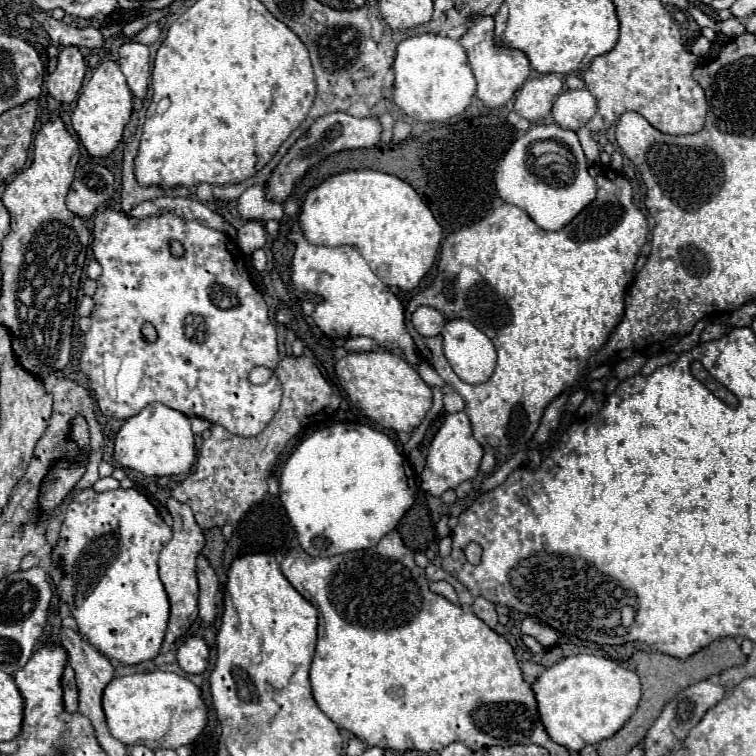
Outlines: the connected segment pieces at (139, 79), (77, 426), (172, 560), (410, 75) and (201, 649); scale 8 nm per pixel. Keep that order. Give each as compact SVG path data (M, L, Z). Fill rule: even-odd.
M128 41L120 47L118 65L128 81L128 87L134 97L144 99L148 91L148 77L150 77L150 55L148 47L136 41Z
M76 417L72 421L72 431L70 431L70 437L82 447L82 449L88 449L88 425L82 417Z
M168 499L166 507L170 511L174 525L172 525L172 539L164 545L162 553L160 553L160 561L158 561L158 573L160 573L160 581L166 589L168 601L170 601L170 621L168 621L168 631L162 643L162 653L166 653L172 643L188 631L188 627L194 623L194 619L198 617L198 581L196 581L196 557L204 547L204 535L202 529L198 527L194 518L194 513L188 505L176 501L176 499Z
M422 33L398 43L394 55L394 103L416 121L446 121L460 115L472 101L476 79L468 65L466 53L456 39Z
M188 637L176 651L184 673L202 673L208 665L208 647L202 637Z

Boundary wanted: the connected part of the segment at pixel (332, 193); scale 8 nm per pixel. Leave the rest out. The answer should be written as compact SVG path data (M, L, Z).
M362 169L336 173L306 193L300 211L300 229L314 245L350 245L386 285L414 289L436 261L442 227L420 195L402 179Z

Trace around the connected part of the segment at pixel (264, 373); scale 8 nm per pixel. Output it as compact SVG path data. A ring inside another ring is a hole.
M256 367L249 373L249 381L252 384L264 384L273 375L273 370L266 367Z

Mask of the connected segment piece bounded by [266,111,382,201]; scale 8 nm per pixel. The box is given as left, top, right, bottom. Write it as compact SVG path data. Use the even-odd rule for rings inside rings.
M328 113L328 115L322 115L320 119L316 119L308 131L308 135L300 137L292 147L290 151L282 157L282 161L278 163L278 167L272 171L272 177L268 181L268 187L266 187L266 193L268 193L268 199L274 199L274 201L284 201L294 183L298 179L304 177L304 173L314 165L318 163L320 159L324 159L326 155L334 153L334 151L344 151L344 149L360 149L360 147L372 147L380 141L380 135L382 135L382 125L378 119L374 117L366 117L366 119L358 119L358 117L352 117L348 113Z

